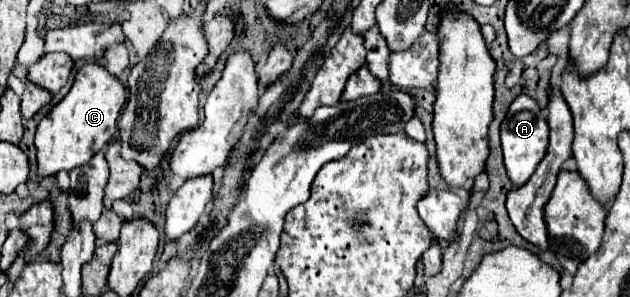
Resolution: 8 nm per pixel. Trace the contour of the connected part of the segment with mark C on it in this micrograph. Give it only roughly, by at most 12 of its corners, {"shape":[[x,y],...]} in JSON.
{"shape":[[83,65],[37,125],[37,175],[85,165],[117,131],[125,87]]}

